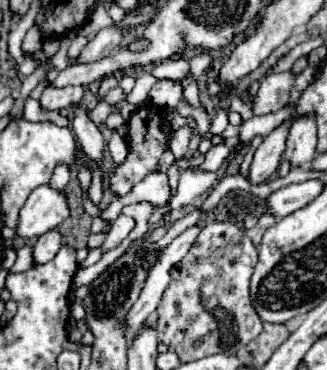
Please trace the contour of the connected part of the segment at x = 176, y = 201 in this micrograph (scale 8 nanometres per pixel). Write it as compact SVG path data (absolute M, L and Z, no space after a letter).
M231 157L223 163L223 167L217 173L193 173L193 171L181 173L181 179L179 179L179 185L177 185L177 195L169 201L167 207L159 209L159 215L163 215L167 209L183 209L183 207L199 201L199 197L203 193L207 193L221 179L229 161L231 161Z

